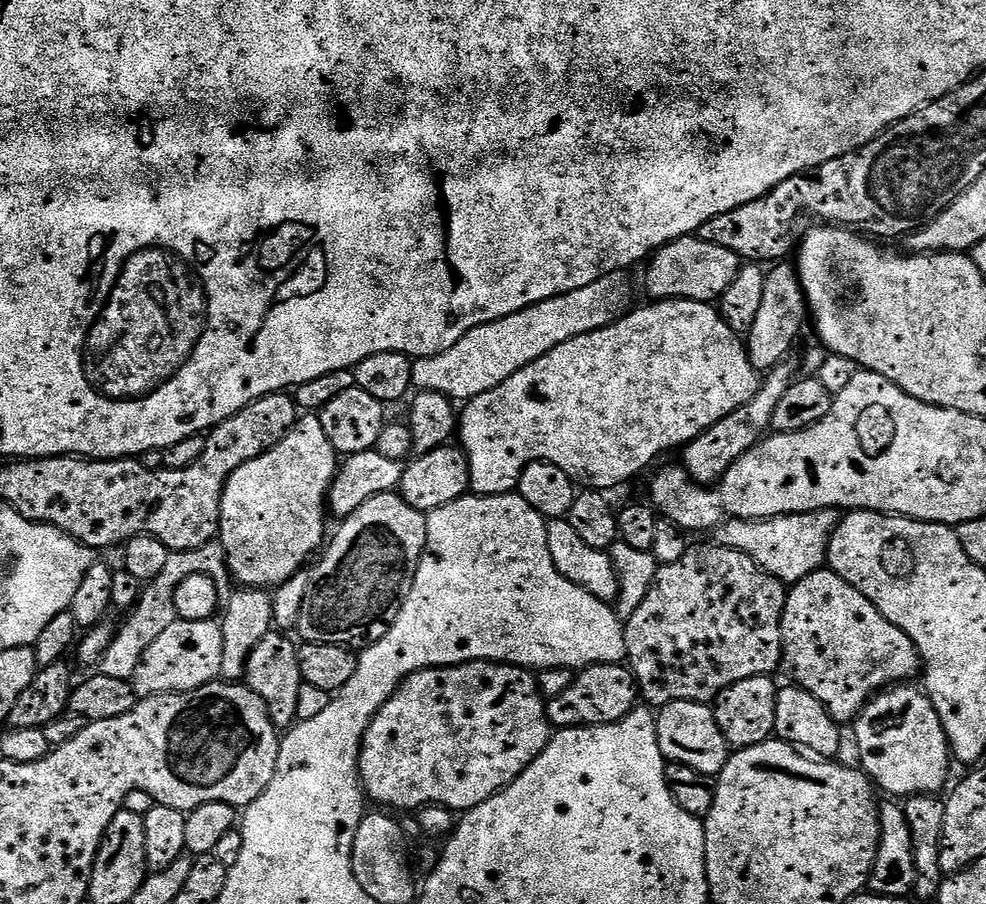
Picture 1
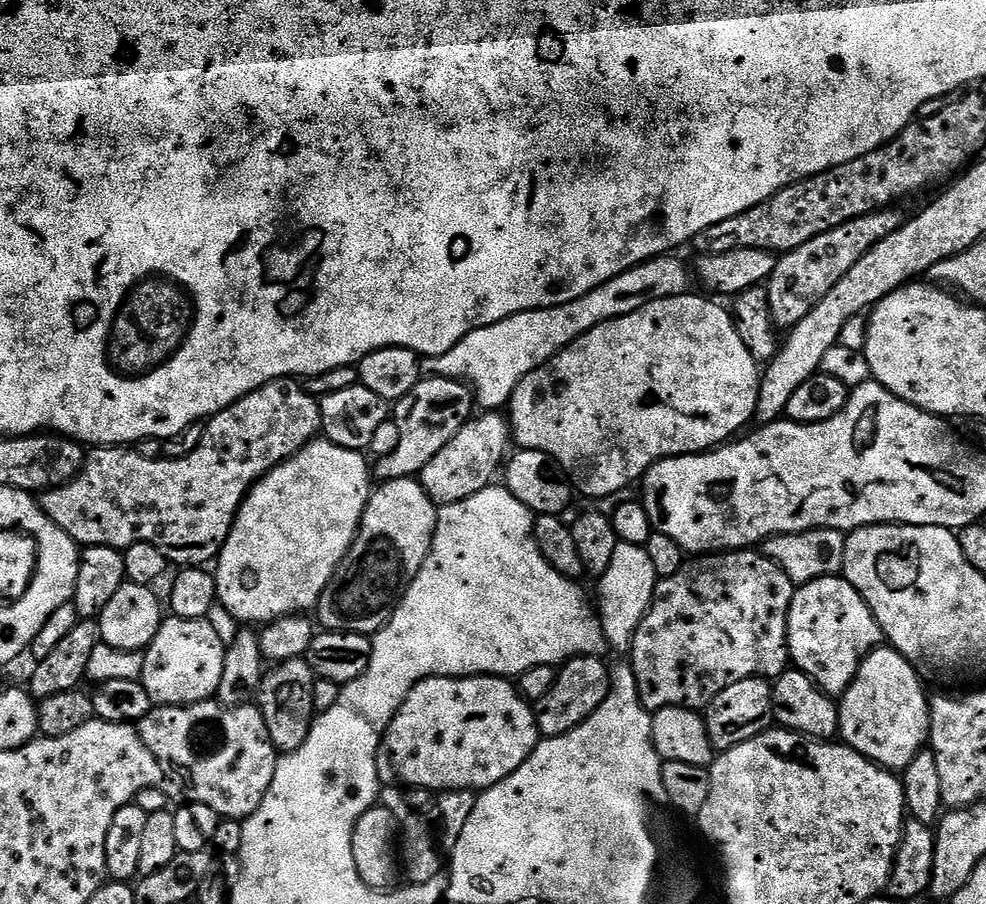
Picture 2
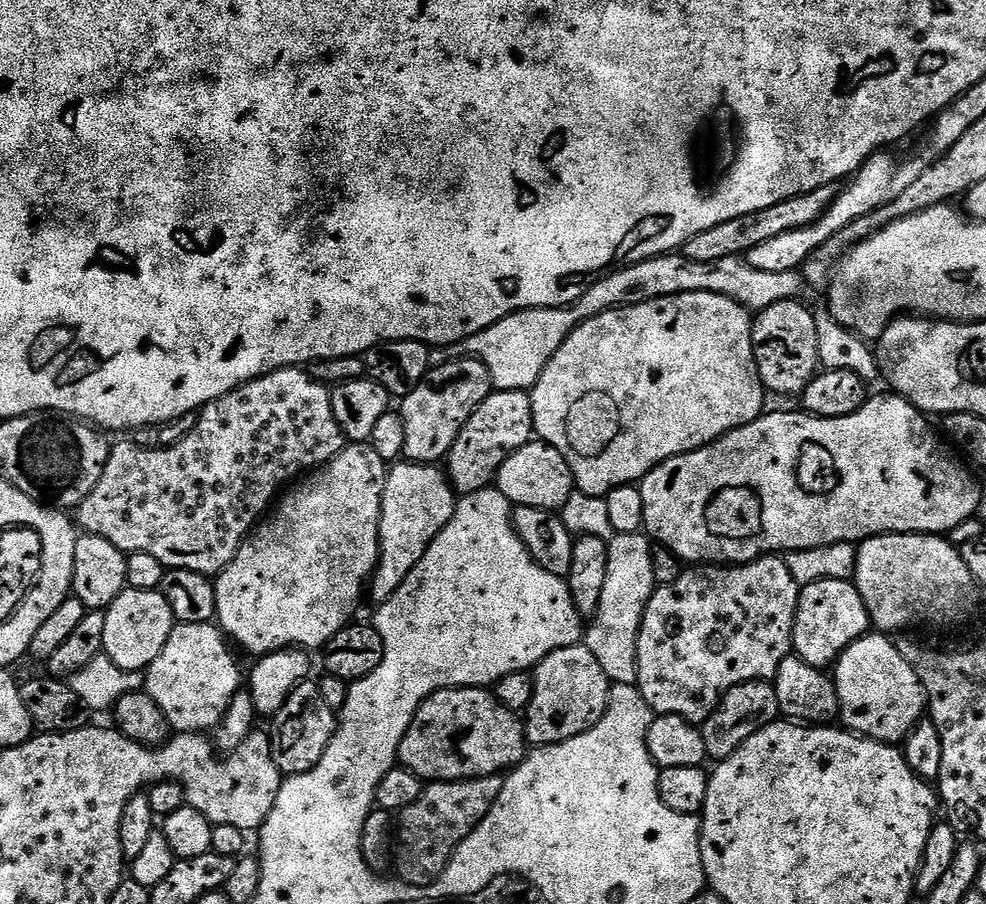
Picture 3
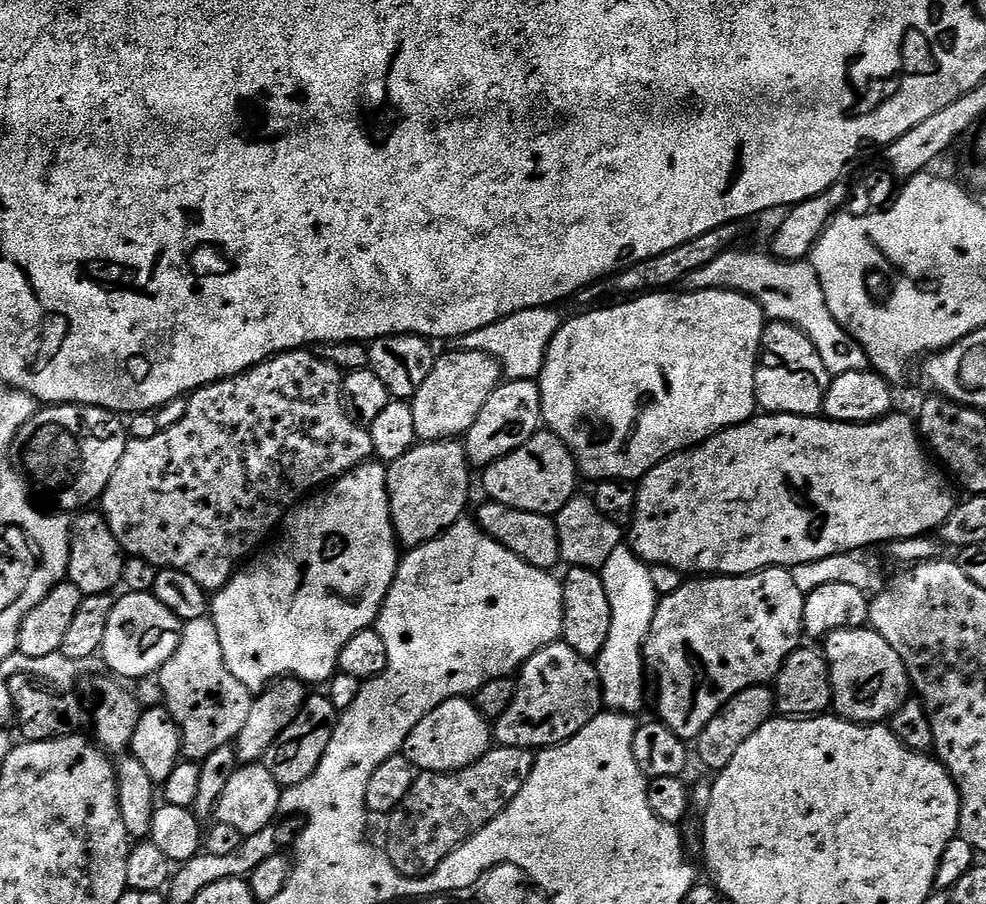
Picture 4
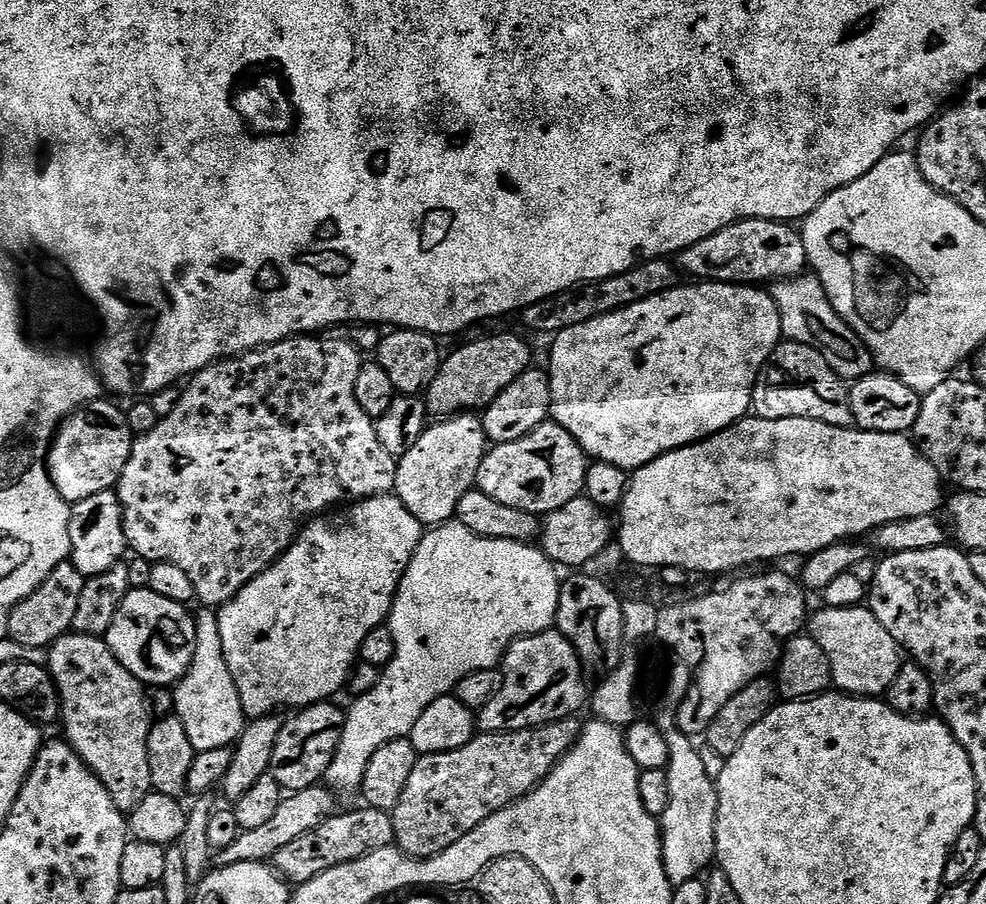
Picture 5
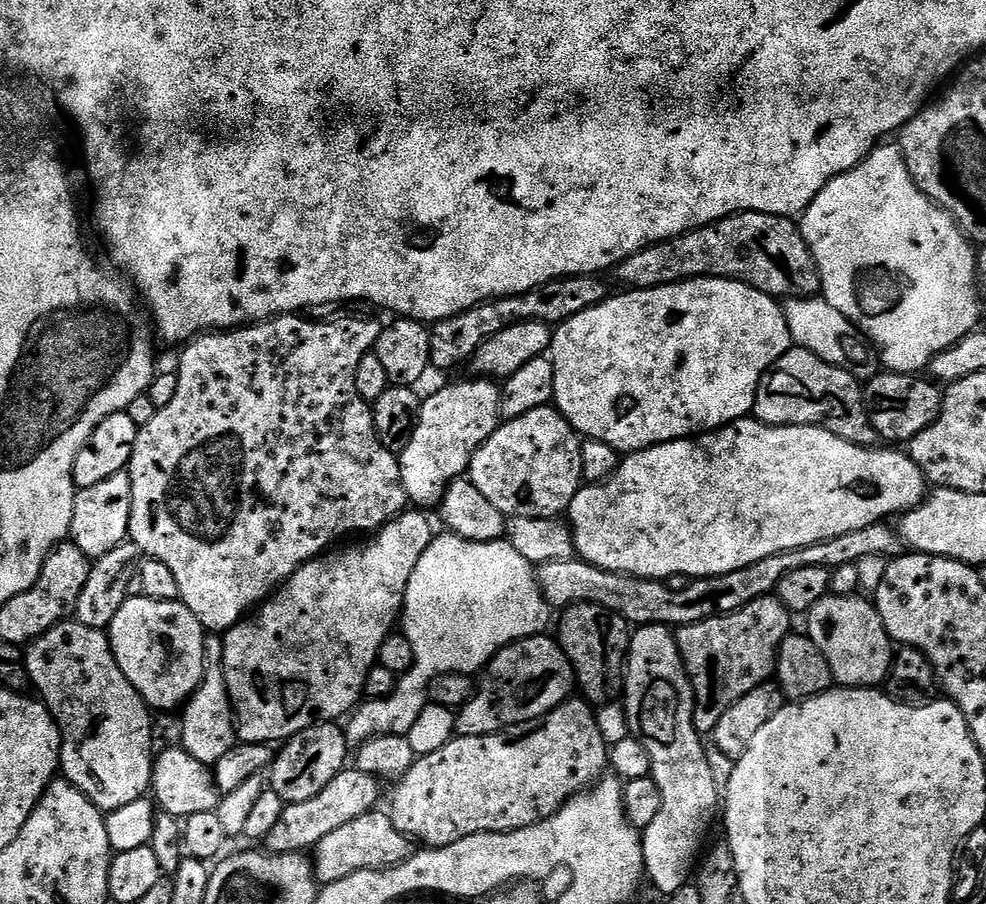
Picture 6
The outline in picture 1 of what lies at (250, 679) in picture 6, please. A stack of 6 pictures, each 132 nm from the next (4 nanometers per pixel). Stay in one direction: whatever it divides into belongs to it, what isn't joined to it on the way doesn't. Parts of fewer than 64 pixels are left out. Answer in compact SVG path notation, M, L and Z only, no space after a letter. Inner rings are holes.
M316 414L301 415L273 448L234 470L224 487L218 539L228 555L228 569L237 585L248 590L275 590L325 547L324 512L326 516L328 491L337 471L338 453L330 446L330 438L326 438L326 430L322 430Z

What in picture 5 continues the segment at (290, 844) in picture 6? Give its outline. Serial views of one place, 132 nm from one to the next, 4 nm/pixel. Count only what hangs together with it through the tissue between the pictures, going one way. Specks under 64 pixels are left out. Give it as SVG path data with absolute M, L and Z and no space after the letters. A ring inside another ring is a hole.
M324 786L307 788L295 794L285 795L281 799L274 818L269 818L262 826L258 826L258 830L241 831L234 846L230 846L230 850L219 853L219 863L226 865L238 862L271 861L272 856L278 854L278 850L282 850L282 846L295 842L297 838L302 838L302 834L310 834L315 828L322 826L330 819L337 811L336 800L331 795L335 796Z

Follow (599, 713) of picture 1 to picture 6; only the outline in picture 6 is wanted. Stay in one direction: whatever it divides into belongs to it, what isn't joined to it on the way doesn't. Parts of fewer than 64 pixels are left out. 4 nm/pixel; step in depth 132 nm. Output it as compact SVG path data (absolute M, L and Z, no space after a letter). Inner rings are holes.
M541 634L528 636L525 640L515 640L513 644L507 644L503 650L496 653L496 657L483 669L476 692L464 707L456 712L456 736L488 736L491 732L503 732L535 722L547 712L553 712L563 700L569 699L573 692L572 663L553 637L551 640L548 634Z

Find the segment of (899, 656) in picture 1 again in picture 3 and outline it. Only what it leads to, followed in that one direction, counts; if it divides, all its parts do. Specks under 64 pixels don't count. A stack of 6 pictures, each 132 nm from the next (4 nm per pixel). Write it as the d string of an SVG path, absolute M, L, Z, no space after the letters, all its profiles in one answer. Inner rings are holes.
M819 580L800 589L792 635L792 651L821 670L835 665L840 655L862 636L869 635L868 607L852 580Z

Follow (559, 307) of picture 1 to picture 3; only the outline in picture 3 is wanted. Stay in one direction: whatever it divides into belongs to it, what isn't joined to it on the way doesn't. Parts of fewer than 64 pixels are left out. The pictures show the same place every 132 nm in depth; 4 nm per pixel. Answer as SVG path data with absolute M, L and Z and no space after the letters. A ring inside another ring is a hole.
M669 254L655 256L652 260L643 260L637 264L621 266L599 277L573 304L567 304L564 308L531 308L521 312L511 312L506 318L502 318L494 326L479 332L477 336L471 336L468 340L462 340L459 344L436 346L431 349L430 360L433 365L447 364L449 360L472 357L482 361L492 379L493 389L497 392L509 392L518 390L523 392L530 390L538 382L542 370L554 358L554 354L570 338L573 330L582 322L594 318L598 314L607 312L610 308L619 308L625 304L641 304L650 302L654 298L666 298L678 294L690 294L691 292L709 292L730 298L748 309L749 313L761 312L766 306L770 306L779 300L791 300L797 295L796 291L802 288L802 276L799 271L774 274L767 270L754 270L754 266L748 264L747 259L738 256L718 258L718 262L690 262L683 254Z

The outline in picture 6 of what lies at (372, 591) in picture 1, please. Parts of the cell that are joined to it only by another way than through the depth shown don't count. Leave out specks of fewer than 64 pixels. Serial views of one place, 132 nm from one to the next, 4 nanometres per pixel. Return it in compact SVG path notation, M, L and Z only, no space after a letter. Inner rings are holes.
M472 378L476 380L460 380L457 384L448 384L445 388L437 390L433 396L425 395L423 397L420 406L420 417L416 423L416 429L414 430L414 438L410 438L410 442L406 446L404 452L399 453L400 458L400 469L402 470L402 486L406 486L406 494L408 495L409 501L417 509L429 510L428 508L435 509L439 505L440 501L443 500L446 490L449 486L454 483L455 480L461 479L467 473L468 467L472 465L472 456L476 453L478 448L481 448L486 441L490 438L490 434L494 434L496 429L500 427L502 423L502 417L500 414L500 393L501 389L498 387L497 381L492 378Z

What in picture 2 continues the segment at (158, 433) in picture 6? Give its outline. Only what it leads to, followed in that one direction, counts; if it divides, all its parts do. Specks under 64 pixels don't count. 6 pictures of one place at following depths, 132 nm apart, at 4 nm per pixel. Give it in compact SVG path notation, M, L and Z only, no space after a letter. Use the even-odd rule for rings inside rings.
M285 378L283 380L272 380L268 384L262 385L258 390L246 394L241 400L234 402L226 410L219 412L217 416L211 417L211 419L204 424L202 442L193 452L186 454L186 458L178 458L177 460L165 460L161 458L151 461L147 458L142 458L141 455L128 446L96 446L85 455L84 467L80 469L80 473L78 473L71 482L58 486L57 488L49 488L47 492L39 497L38 503L40 509L43 510L45 514L70 537L70 539L76 541L77 545L90 548L94 546L106 546L107 548L125 550L134 546L135 543L149 543L150 546L157 547L158 550L162 552L168 560L169 565L179 566L181 569L208 566L220 555L222 546L226 542L226 538L234 526L234 518L238 514L242 502L248 497L250 489L252 489L270 469L278 467L283 460L288 460L294 454L298 454L298 450L305 448L311 440L317 439L317 437L321 435L321 432L319 399L309 394L304 389L303 383L297 382L295 379Z

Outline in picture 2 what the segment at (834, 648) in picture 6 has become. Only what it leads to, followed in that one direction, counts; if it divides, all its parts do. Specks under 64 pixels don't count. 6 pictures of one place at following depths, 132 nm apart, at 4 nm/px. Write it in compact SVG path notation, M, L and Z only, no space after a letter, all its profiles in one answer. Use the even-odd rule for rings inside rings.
M895 648L874 649L860 663L854 682L839 697L839 739L881 768L908 768L916 755L925 751L932 730L930 696L924 693L920 679L921 673Z

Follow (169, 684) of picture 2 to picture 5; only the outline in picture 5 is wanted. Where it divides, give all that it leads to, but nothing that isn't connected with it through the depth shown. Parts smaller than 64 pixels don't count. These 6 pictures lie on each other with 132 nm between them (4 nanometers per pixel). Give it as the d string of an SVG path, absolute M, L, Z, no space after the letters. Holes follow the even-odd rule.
M200 610L195 613L196 645L194 658L188 672L175 685L176 708L174 715L182 722L186 738L196 752L232 748L246 727L244 707L238 694L238 686L226 666L226 654L222 650L220 618L215 611Z

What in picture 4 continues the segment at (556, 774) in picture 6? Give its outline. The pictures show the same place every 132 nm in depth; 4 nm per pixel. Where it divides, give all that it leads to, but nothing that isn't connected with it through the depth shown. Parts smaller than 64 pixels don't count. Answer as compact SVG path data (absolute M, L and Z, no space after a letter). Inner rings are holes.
M502 744L489 748L486 754L482 754L482 758L465 768L458 768L453 772L420 772L414 786L410 786L410 794L402 798L402 802L386 820L386 851L394 870L411 880L428 876L438 870L438 866L442 866L444 859L458 845L465 844L474 833L485 828L494 818L498 818L498 814L502 814L502 810L514 799L518 790L522 790L526 778L530 778L530 770L535 761L536 752L533 749Z

